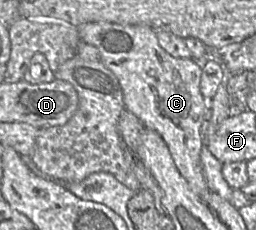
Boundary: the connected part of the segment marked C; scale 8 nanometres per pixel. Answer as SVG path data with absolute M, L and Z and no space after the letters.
M90 22L78 28L81 40L98 50L100 61L118 79L125 109L163 138L190 188L196 194L206 195L210 189L201 163L201 127L209 104L200 91L201 61L171 56L159 45L157 31L148 26Z

